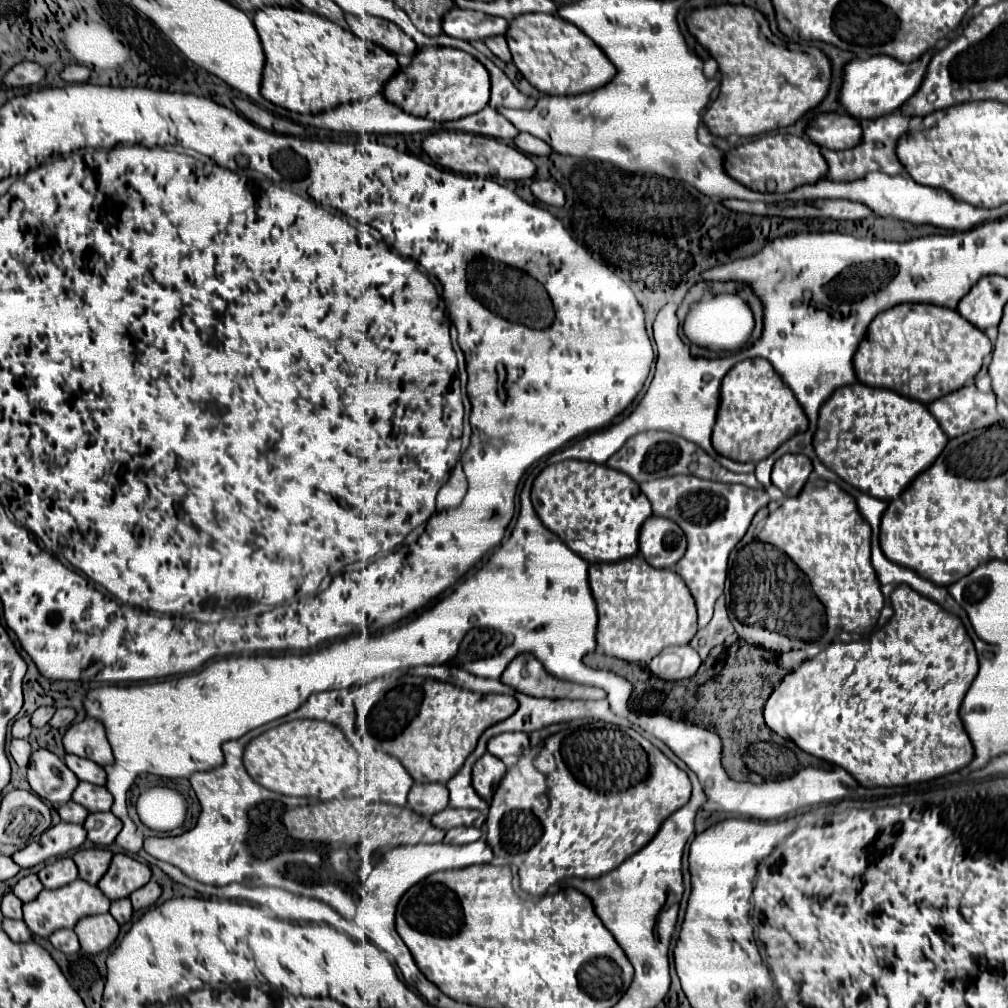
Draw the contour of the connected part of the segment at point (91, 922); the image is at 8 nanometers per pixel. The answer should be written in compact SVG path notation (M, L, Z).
M108 912L78 920L80 946L84 952L90 952L90 954L110 948L112 942L118 938L118 932L120 932L120 926Z

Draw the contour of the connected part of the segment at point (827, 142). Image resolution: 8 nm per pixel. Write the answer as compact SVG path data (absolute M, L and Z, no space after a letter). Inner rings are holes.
M828 112L818 114L806 128L806 134L820 148L828 150L846 150L860 144L862 126L856 118L846 112ZM842 146L842 148L836 148Z

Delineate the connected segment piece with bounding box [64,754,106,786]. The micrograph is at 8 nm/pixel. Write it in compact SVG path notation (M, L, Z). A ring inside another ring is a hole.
M66 754L64 762L78 776L78 780L92 782L92 784L98 784L98 786L106 784L106 772L96 762L90 762L88 758L82 758L82 756L76 756L76 754Z

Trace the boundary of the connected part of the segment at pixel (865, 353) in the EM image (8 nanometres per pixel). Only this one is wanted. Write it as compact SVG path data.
M908 302L884 310L872 320L854 356L854 370L858 380L868 386L888 388L930 404L974 378L990 350L992 344L988 336L964 320L956 310Z

